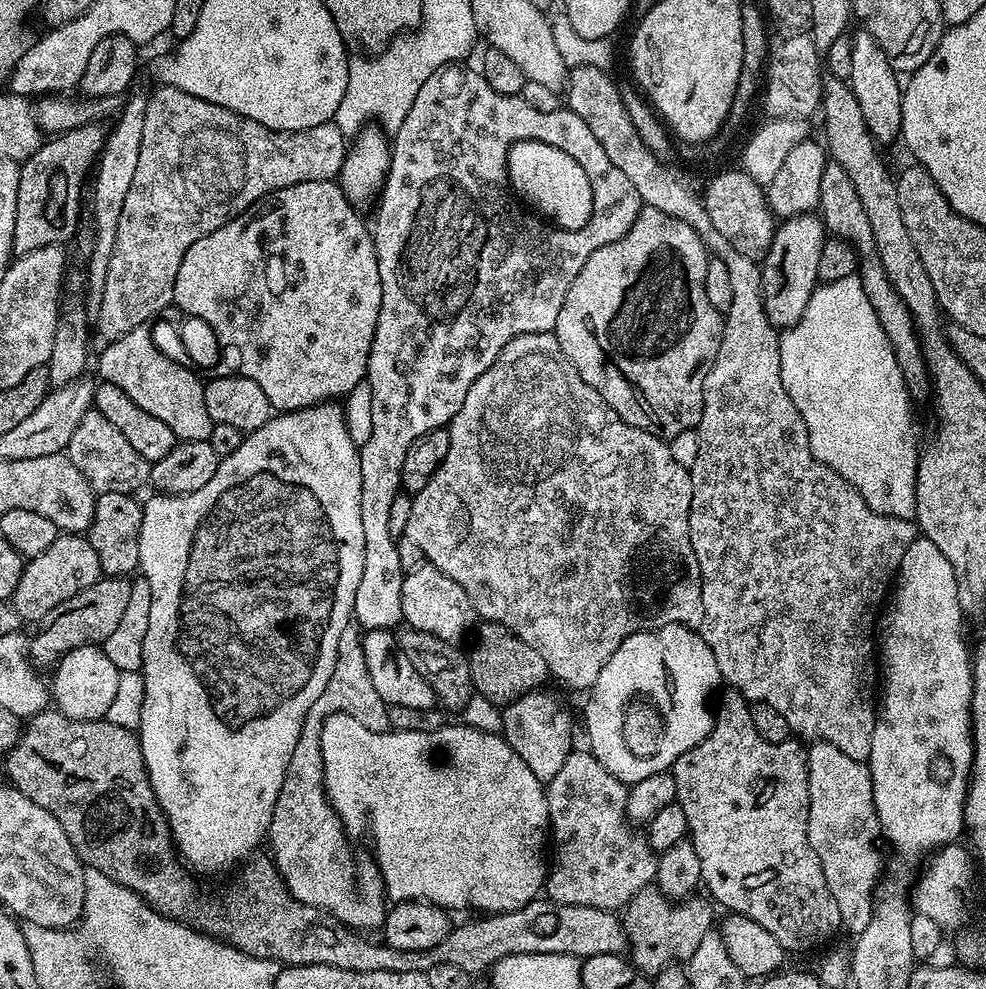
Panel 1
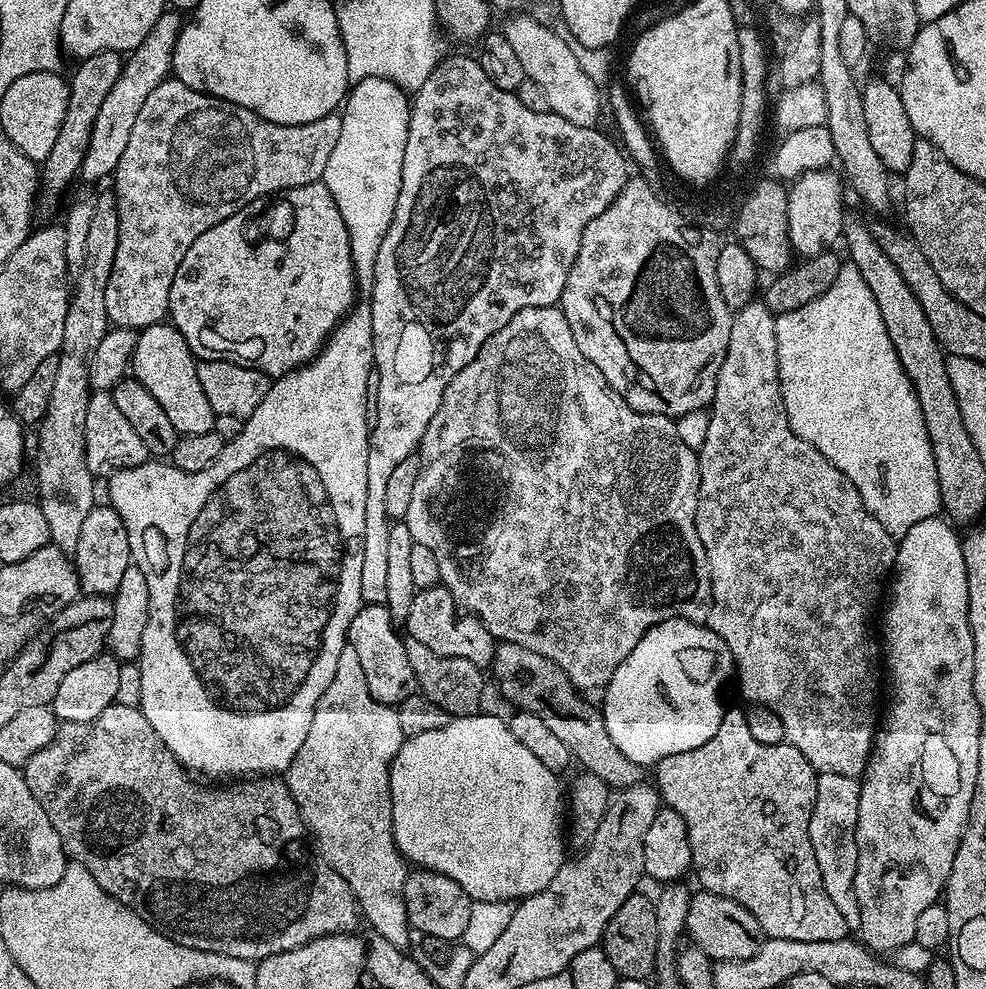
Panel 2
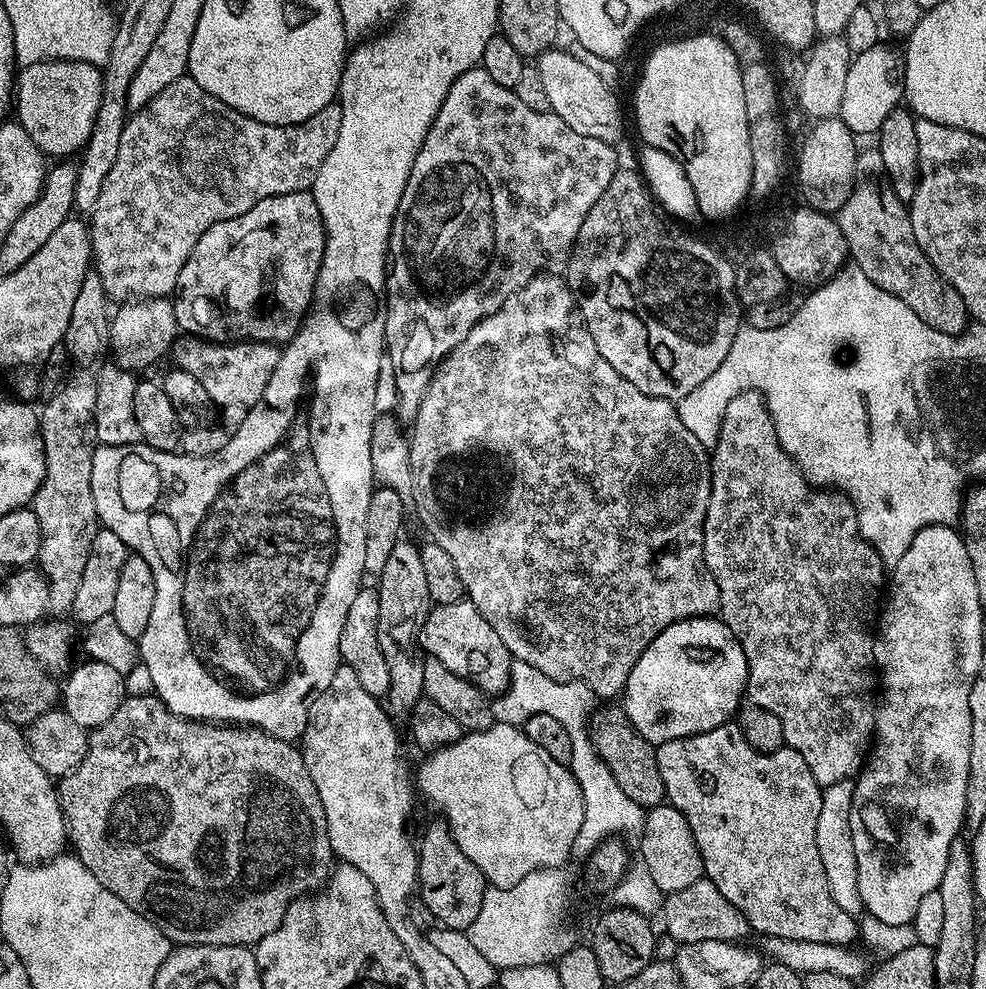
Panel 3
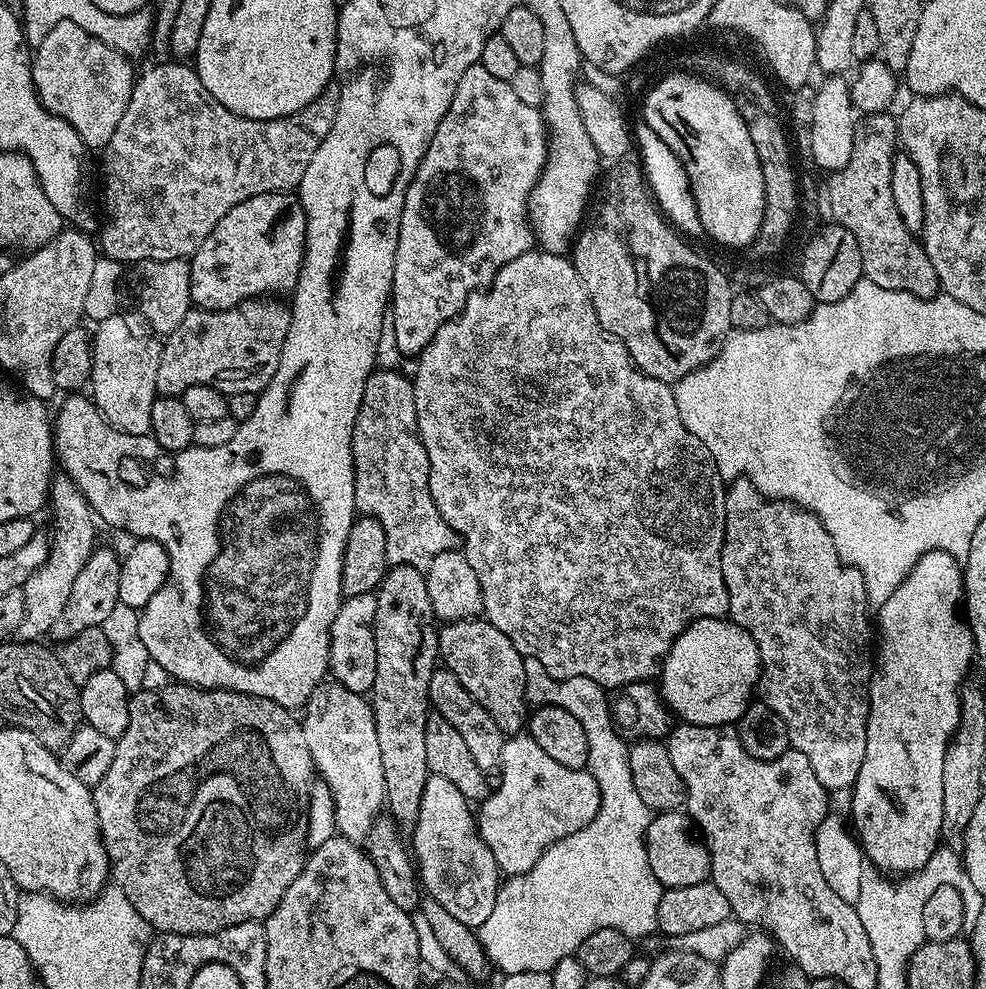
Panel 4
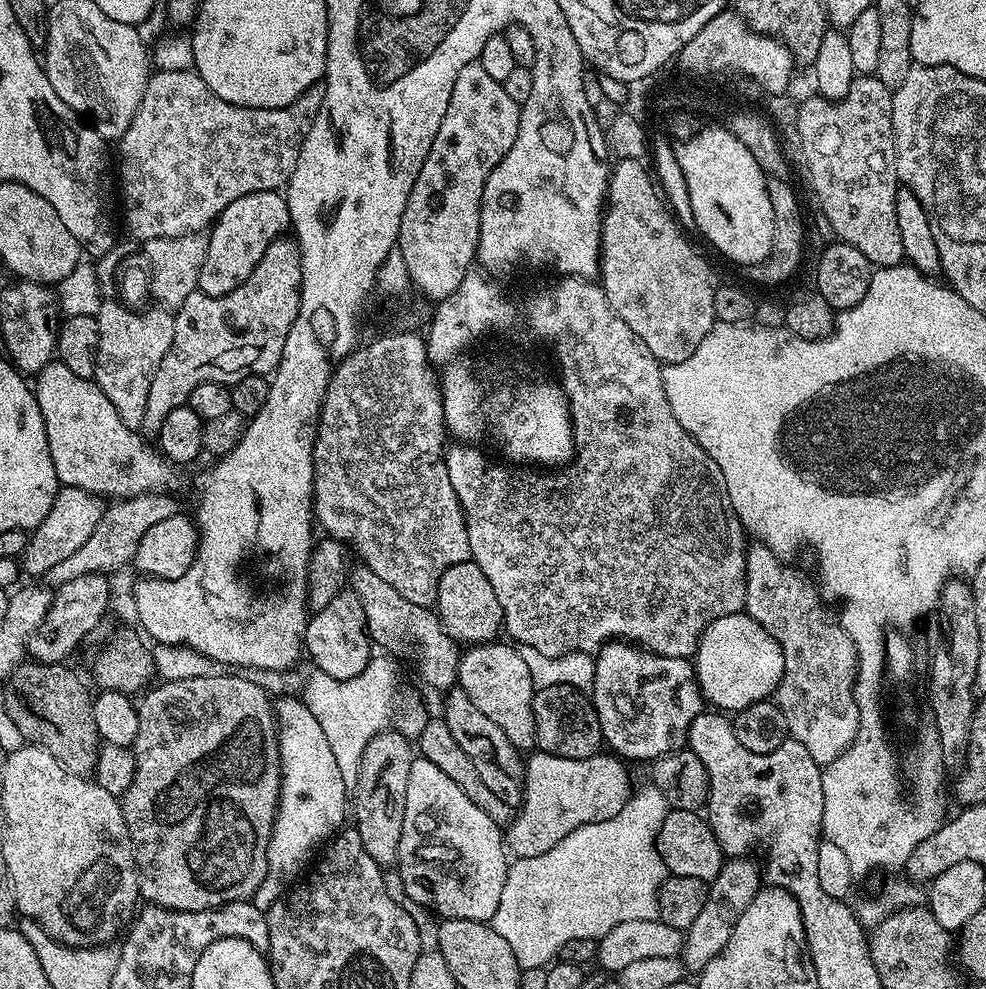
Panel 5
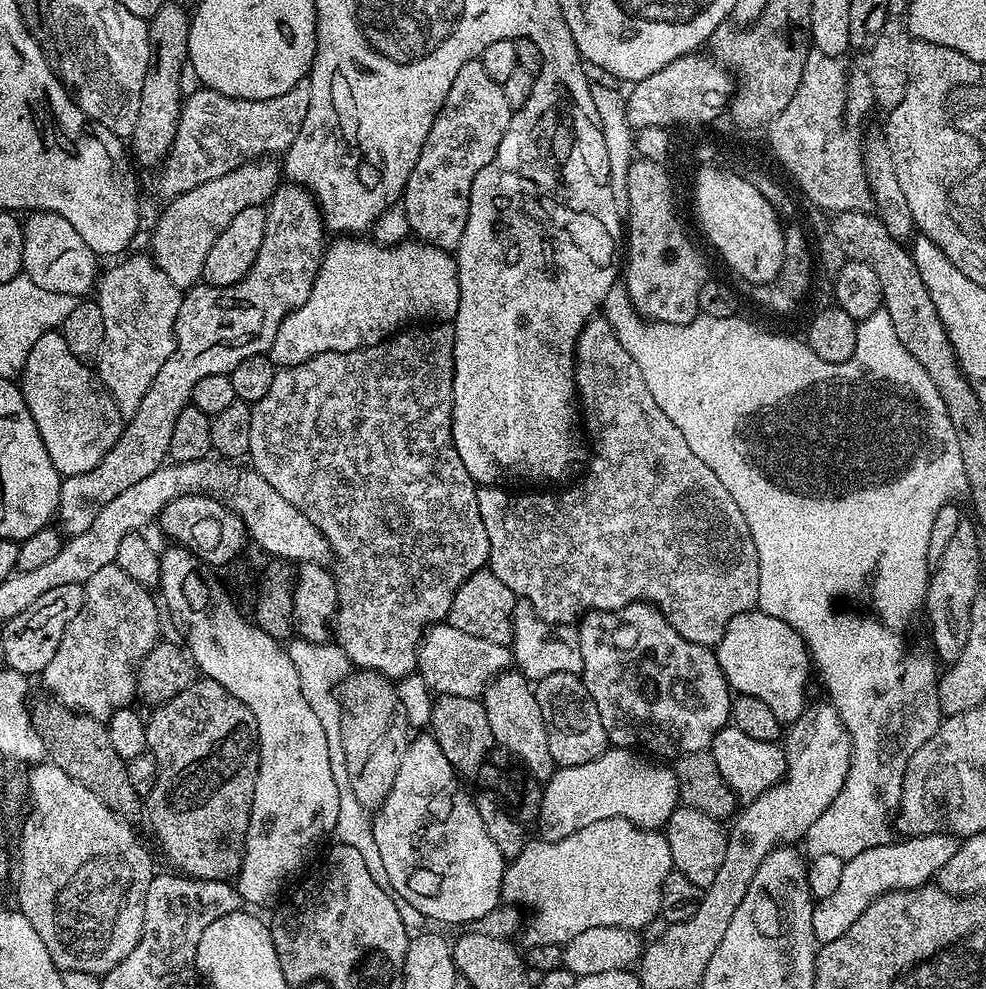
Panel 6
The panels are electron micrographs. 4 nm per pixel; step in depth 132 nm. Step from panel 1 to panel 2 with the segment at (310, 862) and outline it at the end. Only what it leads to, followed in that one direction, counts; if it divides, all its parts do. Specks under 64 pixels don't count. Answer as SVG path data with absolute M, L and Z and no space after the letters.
M345 646L342 654L338 654L334 678L330 686L326 686L314 710L314 722L310 722L306 742L298 746L298 754L294 754L294 762L290 762L286 773L290 794L302 814L319 855L335 872L342 874L342 878L346 878L350 890L360 903L367 927L401 950L407 949L408 932L410 933L404 901L404 883L410 868L398 850L392 833L390 766L405 739L395 707L378 702L374 694L370 694L370 686L366 686L366 673L362 670L358 653Z

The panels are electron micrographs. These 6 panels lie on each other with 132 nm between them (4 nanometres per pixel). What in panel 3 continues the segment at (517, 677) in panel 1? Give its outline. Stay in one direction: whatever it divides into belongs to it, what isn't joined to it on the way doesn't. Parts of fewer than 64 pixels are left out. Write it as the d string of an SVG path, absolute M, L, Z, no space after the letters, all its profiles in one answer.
M623 707L603 708L592 714L590 735L596 753L602 758L602 762L606 762L610 774L614 774L614 782L618 782L624 793L629 798L634 798L634 802L638 802L645 810L665 803L666 797L662 786L662 773L658 770L656 748L633 730L628 723L628 717L624 715Z

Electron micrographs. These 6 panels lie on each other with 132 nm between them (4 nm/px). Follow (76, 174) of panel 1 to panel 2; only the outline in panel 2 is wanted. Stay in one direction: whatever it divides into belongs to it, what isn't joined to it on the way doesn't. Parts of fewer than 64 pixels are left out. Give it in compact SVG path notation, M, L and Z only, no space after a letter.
M166 10L154 24L154 30L142 40L142 46L127 53L122 74L118 74L118 82L106 94L102 106L98 106L98 118L94 118L94 130L90 134L90 146L86 150L86 158L80 167L80 176L88 180L100 180L103 176L111 177L118 166L118 158L126 150L130 142L130 130L134 130L134 122L146 97L164 80L169 79L174 58L174 46L178 42L178 34L182 27L181 13Z

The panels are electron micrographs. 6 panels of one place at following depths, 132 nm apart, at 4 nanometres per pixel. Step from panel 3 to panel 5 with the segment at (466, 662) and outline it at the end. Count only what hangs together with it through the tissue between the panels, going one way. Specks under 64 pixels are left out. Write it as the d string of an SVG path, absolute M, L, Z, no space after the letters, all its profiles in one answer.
M500 643L478 644L469 647L461 655L458 687L470 694L470 702L474 702L474 706L478 706L478 710L482 710L482 714L486 714L490 722L498 722L498 730L502 730L502 734L510 738L514 747L532 750L536 748L536 727L532 705L534 685L530 670L519 647L511 643Z

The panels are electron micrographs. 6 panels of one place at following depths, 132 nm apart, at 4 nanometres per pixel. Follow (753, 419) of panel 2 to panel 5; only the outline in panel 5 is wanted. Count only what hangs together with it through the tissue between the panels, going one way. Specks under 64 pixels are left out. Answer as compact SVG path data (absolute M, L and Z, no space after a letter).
M753 543L746 551L746 602L744 611L778 646L782 646L784 669L774 693L774 703L782 710L782 718L786 718L786 726L791 739L802 742L806 750L810 750L810 758L821 766L832 764L854 742L860 729L860 711L856 701L856 678L858 675L858 657L856 647L840 625L835 615L828 613L825 597L812 580L800 568L795 568L792 562L785 562L775 556L762 543Z

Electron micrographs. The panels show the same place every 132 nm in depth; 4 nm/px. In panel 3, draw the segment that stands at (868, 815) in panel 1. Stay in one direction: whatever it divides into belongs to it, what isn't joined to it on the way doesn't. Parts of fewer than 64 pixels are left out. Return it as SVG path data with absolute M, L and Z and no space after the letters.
M852 780L834 782L822 791L822 811L818 814L818 855L822 858L822 870L826 870L826 883L830 886L830 898L846 910L846 914L859 917L864 912L862 894L858 894L858 862L854 858L854 838L850 834L850 806L854 798Z

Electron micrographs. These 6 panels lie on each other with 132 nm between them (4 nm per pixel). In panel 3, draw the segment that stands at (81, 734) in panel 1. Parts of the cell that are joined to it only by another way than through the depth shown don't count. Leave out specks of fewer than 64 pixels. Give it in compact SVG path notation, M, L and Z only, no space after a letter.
M155 694L151 696L125 695L124 700L118 706L118 710L114 710L114 715L110 717L110 722L102 722L102 726L98 726L89 731L86 758L82 758L80 765L75 768L71 774L63 777L63 779L59 781L58 791L60 793L60 805L64 811L64 821L68 823L70 848L74 855L82 861L86 866L86 870L90 870L90 874L94 874L94 878L98 878L98 882L102 882L102 886L106 886L106 890L110 890L110 894L122 898L122 902L126 902L126 906L130 906L130 910L142 914L142 918L152 920L154 926L158 926L158 930L162 930L162 934L166 934L166 938L171 940L173 945L176 946L182 944L242 946L243 948L254 946L259 940L266 938L266 934L274 934L274 930L278 930L278 926L284 920L284 915L294 901L300 899L302 896L309 895L313 890L319 889L321 885L331 877L334 871L334 853L330 846L328 831L326 830L326 810L322 810L322 798L318 798L318 790L306 770L304 753L293 741L274 738L269 732L264 732L261 728L251 726L225 726L220 722L188 720L185 716L179 716L170 711L169 708L160 701L160 697Z

